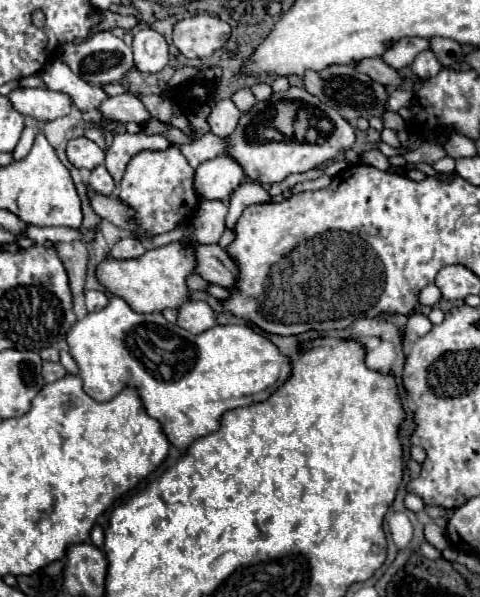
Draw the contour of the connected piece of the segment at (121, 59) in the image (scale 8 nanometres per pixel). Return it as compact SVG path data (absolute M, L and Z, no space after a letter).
M95 32L91 34L87 40L79 42L79 44L63 44L59 50L59 60L65 62L81 80L93 84L93 86L103 86L115 80L121 80L129 68L133 66L133 52L129 46L125 46L125 42L117 36L113 36L111 32Z

